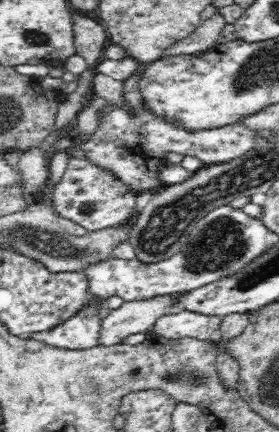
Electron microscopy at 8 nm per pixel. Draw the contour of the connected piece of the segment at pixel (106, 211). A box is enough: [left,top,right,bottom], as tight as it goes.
[53,154,137,232]

